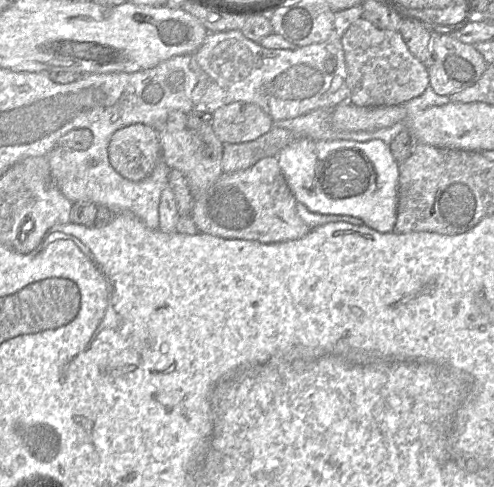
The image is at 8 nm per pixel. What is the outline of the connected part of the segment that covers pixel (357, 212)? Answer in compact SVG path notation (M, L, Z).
M301 137L282 148L277 155L280 169L286 182L292 191L296 201L304 204L309 210L320 214L340 214L359 217L364 224L381 233L392 232L397 219L398 185L399 185L399 163L394 159L390 146L379 139L367 142L354 140L313 140Z

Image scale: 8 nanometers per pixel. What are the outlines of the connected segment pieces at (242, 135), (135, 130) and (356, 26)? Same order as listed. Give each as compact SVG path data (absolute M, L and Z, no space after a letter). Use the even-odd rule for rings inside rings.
M241 101L218 108L212 117L212 129L223 144L255 140L274 126L272 118L260 106Z
M141 123L118 129L110 139L108 159L123 178L132 182L146 179L161 160L158 132Z
M361 17L350 25L340 41L351 103L363 107L398 105L419 96L429 86L427 66L410 52L398 31L377 28Z

